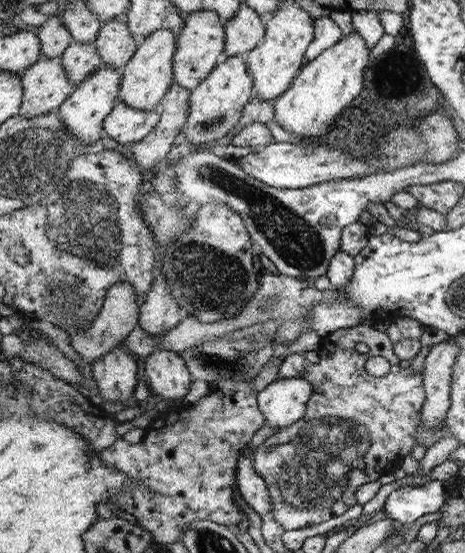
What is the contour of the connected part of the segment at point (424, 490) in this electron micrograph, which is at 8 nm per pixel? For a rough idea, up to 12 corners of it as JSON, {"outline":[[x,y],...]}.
{"outline":[[432,480],[392,491],[381,510],[414,523],[447,501],[447,483]]}

